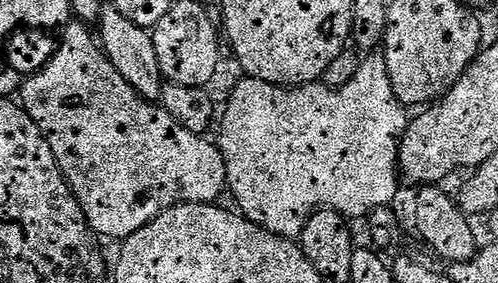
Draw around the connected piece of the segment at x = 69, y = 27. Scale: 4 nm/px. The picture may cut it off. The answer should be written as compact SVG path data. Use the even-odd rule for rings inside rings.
M69 22L64 25L59 36L57 53L50 58L45 67L22 83L19 89L19 100L25 113L39 126L43 138L47 138L47 146L51 146L51 154L55 154L55 162L59 170L65 176L73 197L79 202L89 227L98 237L110 236L111 239L117 240L116 242L123 242L131 234L143 230L143 226L147 226L155 218L159 218L159 214L163 214L176 204L212 204L220 201L221 192L223 196L226 191L225 159L220 147L214 141L212 144L205 136L196 136L191 134L191 130L183 130L183 126L179 126L179 122L175 122L175 118L171 118L171 114L167 114L167 110L162 108L160 103L145 100L138 92L131 90L131 85L123 79L123 74L119 74L119 70L111 66L111 62L105 56L105 51L100 46L98 37L94 35L88 24Z

